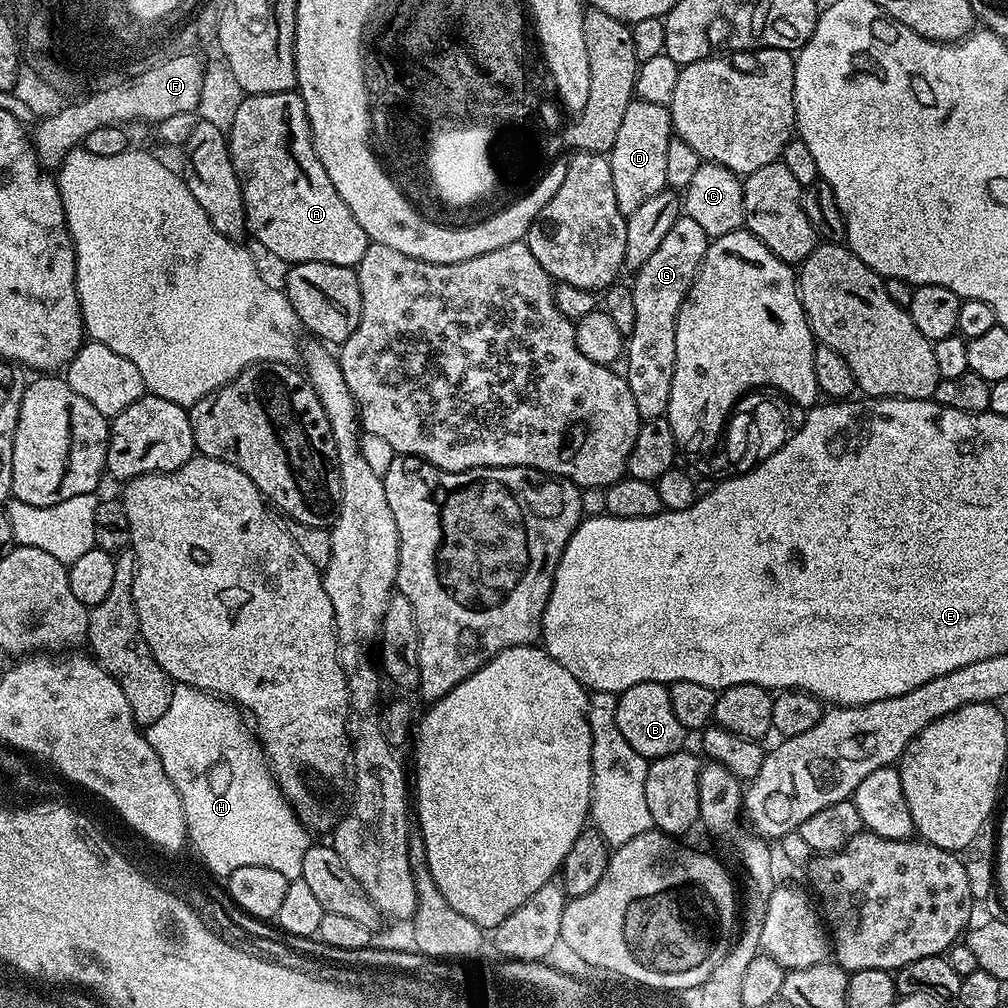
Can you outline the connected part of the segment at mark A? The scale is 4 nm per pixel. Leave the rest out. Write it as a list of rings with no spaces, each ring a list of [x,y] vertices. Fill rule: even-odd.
[[[299,91],[245,95],[226,135],[232,165],[244,187],[244,223],[250,236],[252,232],[253,238],[270,255],[285,260],[288,266],[302,262],[330,262],[334,266],[355,268],[362,254],[366,254],[370,241],[366,230],[358,226],[358,218],[350,214],[350,206],[342,202],[342,194],[334,190],[330,174],[326,174],[322,162],[318,162],[306,106]]]

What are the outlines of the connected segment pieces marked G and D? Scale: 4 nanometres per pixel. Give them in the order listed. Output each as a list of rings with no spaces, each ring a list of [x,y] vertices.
[[[681,214],[670,226],[666,238],[658,245],[658,250],[646,258],[646,262],[635,269],[630,287],[634,294],[634,330],[626,338],[626,361],[628,360],[628,372],[626,379],[630,386],[630,394],[634,394],[634,406],[638,406],[638,414],[641,421],[650,418],[658,418],[668,411],[670,402],[670,386],[674,382],[674,362],[676,361],[676,319],[678,310],[694,282],[696,272],[700,269],[700,263],[708,249],[710,238],[694,218]]]
[[[633,98],[626,106],[626,114],[618,129],[618,139],[607,153],[610,174],[614,174],[614,198],[618,198],[618,210],[627,218],[654,194],[666,188],[666,146],[674,139],[672,113],[665,105]]]

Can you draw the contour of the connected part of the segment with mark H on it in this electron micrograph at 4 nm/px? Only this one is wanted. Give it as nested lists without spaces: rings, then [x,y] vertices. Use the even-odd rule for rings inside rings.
[[[176,684],[172,690],[170,706],[166,706],[166,714],[162,714],[162,718],[158,718],[158,722],[147,725],[146,735],[150,746],[154,746],[158,758],[162,762],[162,770],[166,770],[174,790],[178,790],[184,817],[188,823],[188,838],[192,840],[195,855],[204,859],[205,866],[214,875],[220,876],[220,878],[227,878],[234,870],[238,870],[238,866],[266,866],[270,870],[278,870],[278,874],[285,876],[288,881],[300,879],[302,858],[306,858],[306,850],[310,843],[310,833],[301,824],[300,819],[296,817],[296,813],[292,811],[291,804],[289,804],[288,799],[276,784],[276,779],[272,777],[272,769],[269,768],[268,761],[264,759],[264,750],[260,746],[260,741],[256,739],[256,733],[250,727],[249,721],[242,715],[241,709],[229,701],[213,696],[211,692],[202,691],[201,688],[192,688],[188,684]]]

